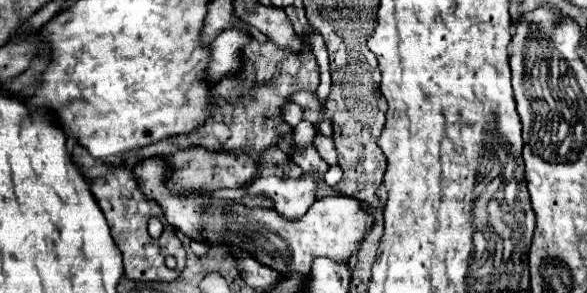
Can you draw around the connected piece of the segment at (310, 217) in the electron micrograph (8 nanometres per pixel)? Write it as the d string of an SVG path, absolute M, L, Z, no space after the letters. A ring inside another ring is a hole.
M152 156L152 160L140 160L140 164L132 168L138 188L148 200L160 204L166 220L190 240L200 240L208 246L226 246L232 254L246 252L276 272L290 270L306 274L312 260L318 256L348 262L372 224L372 216L356 198L340 194L318 198L300 220L284 220L274 208L248 208L236 200L214 200L210 194L176 196L168 188L168 172L172 168L168 160L166 156Z

